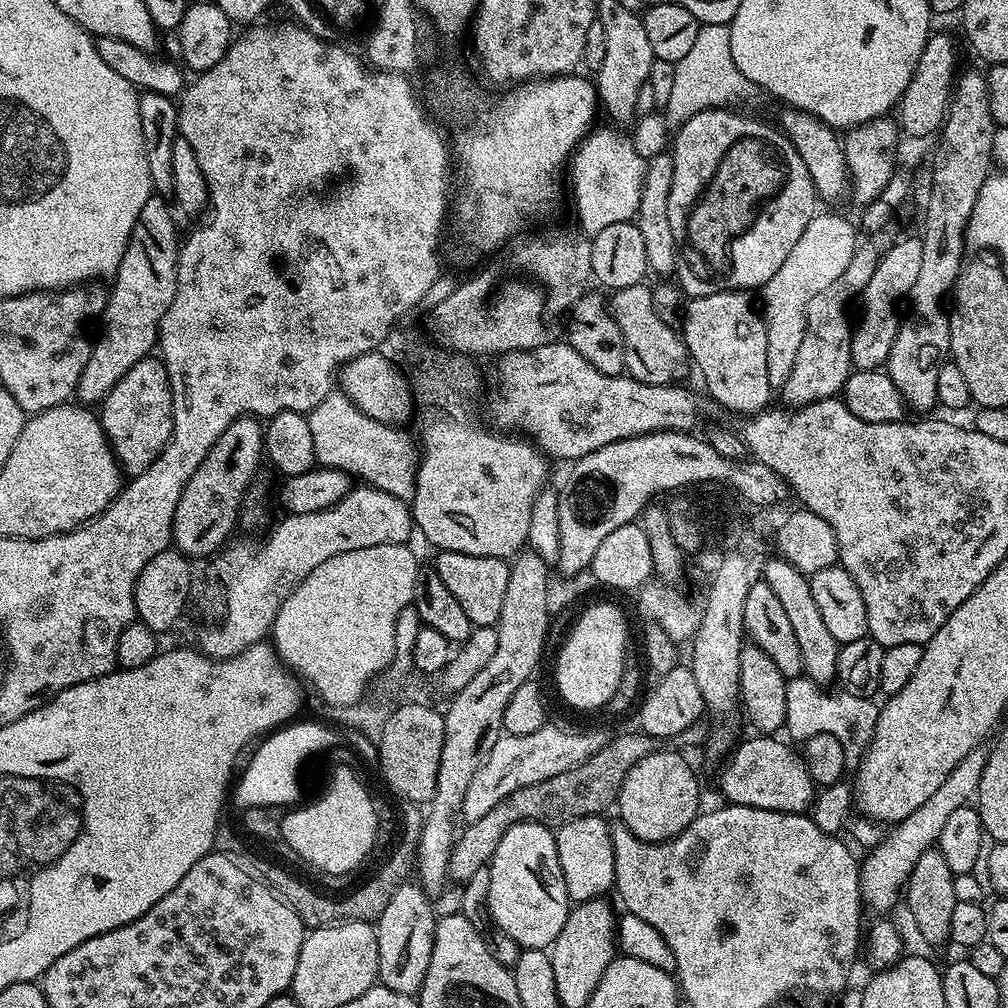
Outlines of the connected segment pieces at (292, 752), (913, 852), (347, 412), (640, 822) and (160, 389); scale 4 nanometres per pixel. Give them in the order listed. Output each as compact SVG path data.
M302 721L289 723L273 731L262 742L265 743L259 746L241 778L239 775L232 792L232 799L239 809L254 806L285 807L296 802L302 766L310 756L320 753L334 742L334 734L330 729L316 722Z
M981 746L970 750L954 770L950 770L950 775L946 777L946 782L938 786L937 792L926 798L914 814L910 814L906 819L899 821L892 832L892 837L885 839L865 860L860 864L860 898L865 909L868 908L872 914L888 914L895 906L896 900L901 899L902 893L910 878L910 870L914 870L914 862L922 858L922 854L927 848L933 847L939 841L942 829L945 828L950 814L954 810L965 807L969 802L975 801L978 782L982 780L982 770L986 766L988 748Z
M334 390L318 402L311 412L307 413L310 422L310 434L314 437L314 454L317 465L326 468L343 468L357 481L382 490L386 494L394 494L401 498L410 498L416 489L416 469L418 467L418 452L412 449L412 442L404 430L389 426L370 418L370 414L362 414L358 406L342 391Z
M653 750L650 755L642 758L628 771L620 787L618 797L619 819L640 840L653 842L672 840L679 832L686 830L690 826L692 819L701 811L700 784L696 781L696 772L680 757L683 755L679 751L671 751L660 752L660 750Z
M150 354L144 360L134 362L134 366L130 366L130 370L126 370L126 374L122 374L122 378L118 378L114 390L110 390L110 394L102 401L98 415L104 433L108 436L108 444L112 447L112 453L116 455L116 461L120 464L121 469L129 477L142 474L142 470L146 470L146 466L150 466L150 462L154 462L154 458L158 458L158 454L162 454L172 433L170 378L166 374L163 359Z

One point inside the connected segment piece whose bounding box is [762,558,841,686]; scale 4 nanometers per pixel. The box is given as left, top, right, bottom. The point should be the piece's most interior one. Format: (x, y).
(820, 650)

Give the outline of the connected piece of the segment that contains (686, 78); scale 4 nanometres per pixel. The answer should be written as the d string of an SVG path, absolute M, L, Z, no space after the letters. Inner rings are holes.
M701 24L698 38L671 72L672 85L668 88L666 116L676 126L707 108L739 105L736 104L739 100L746 99L754 92L750 78L746 78L746 74L742 74L742 70L734 66L734 58L730 58L730 30L726 24Z

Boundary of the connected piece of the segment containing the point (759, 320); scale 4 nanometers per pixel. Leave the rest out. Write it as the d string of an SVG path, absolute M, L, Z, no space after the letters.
M743 291L691 297L682 312L682 335L691 363L704 375L709 394L730 412L755 414L769 407L774 390L766 375L764 317L748 296Z

